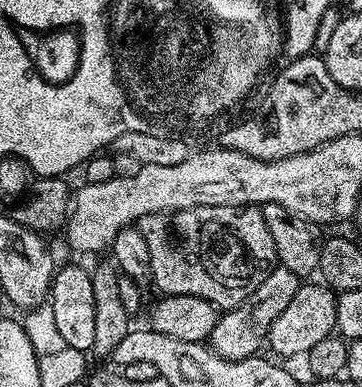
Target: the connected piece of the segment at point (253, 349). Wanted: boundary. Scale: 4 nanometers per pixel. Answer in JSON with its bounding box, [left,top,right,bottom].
[211,265,302,360]

